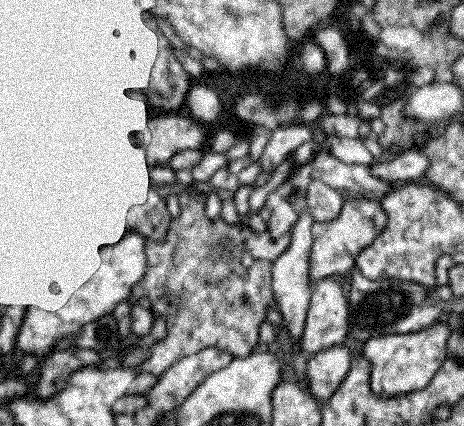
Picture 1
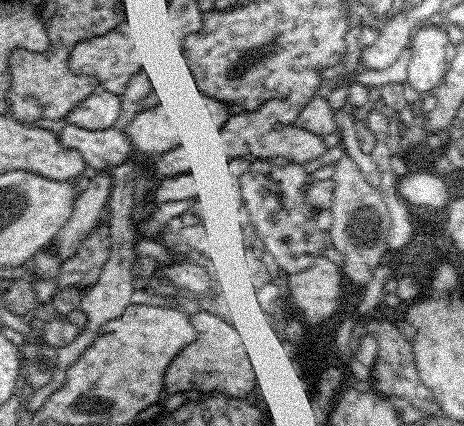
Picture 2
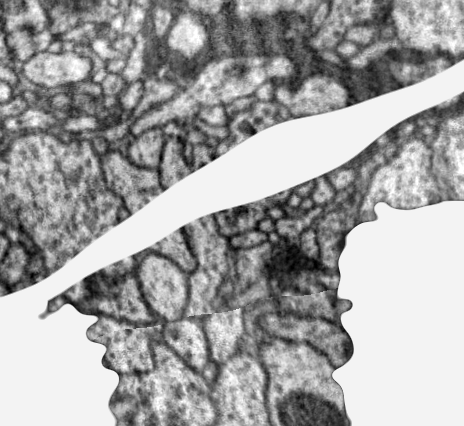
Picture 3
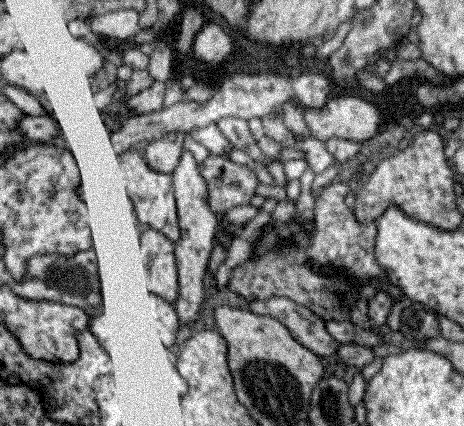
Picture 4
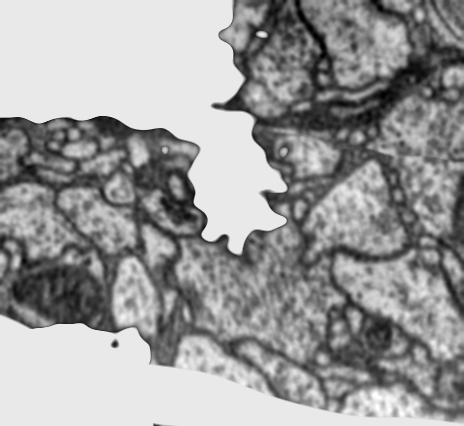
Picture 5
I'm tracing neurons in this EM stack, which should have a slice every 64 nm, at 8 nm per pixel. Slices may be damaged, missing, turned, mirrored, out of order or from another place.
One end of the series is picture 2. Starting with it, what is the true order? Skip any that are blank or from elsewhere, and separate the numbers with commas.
2, 3, 4, 1, 5

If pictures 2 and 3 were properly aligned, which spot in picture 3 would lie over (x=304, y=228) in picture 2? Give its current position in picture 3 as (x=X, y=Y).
(x=247, y=113)

